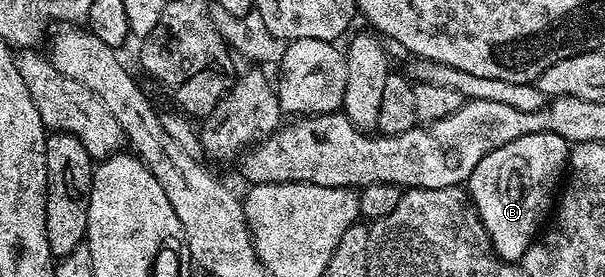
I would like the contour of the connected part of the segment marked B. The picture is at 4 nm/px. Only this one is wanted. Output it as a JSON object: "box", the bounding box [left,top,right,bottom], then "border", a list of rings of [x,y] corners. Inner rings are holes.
{"box":[467,131,566,260],"border":[[[541,131],[495,148],[475,165],[467,180],[467,195],[493,244],[494,252],[502,260],[520,260],[538,234],[537,218],[541,215],[541,202],[557,175],[557,166],[560,163],[562,166],[566,151],[565,140],[560,139],[554,131]]]}

